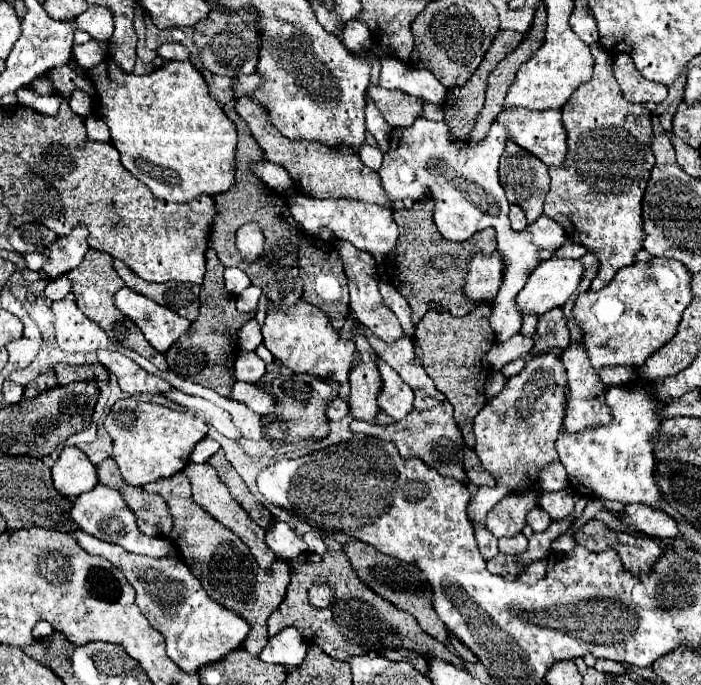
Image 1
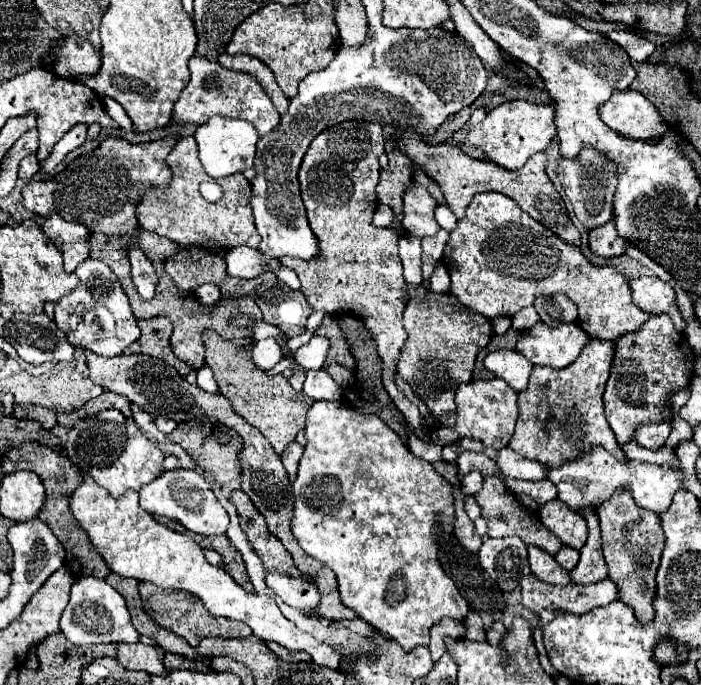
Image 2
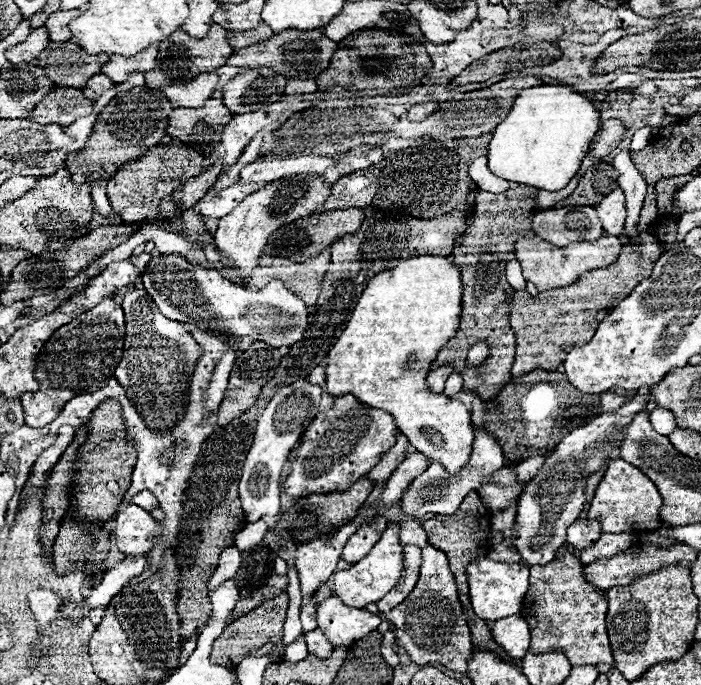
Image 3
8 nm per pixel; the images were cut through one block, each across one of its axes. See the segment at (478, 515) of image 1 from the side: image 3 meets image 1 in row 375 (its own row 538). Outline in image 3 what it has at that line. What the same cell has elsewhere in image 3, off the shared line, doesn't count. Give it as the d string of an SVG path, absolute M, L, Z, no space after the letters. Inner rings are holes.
M636 394L624 408L596 416L590 424L580 426L566 434L566 438L548 456L544 468L526 484L516 512L516 548L528 566L552 562L556 550L566 542L566 528L574 524L584 506L584 484L588 474L602 468L614 448L620 446L624 424L630 424L632 416L644 408L648 396Z

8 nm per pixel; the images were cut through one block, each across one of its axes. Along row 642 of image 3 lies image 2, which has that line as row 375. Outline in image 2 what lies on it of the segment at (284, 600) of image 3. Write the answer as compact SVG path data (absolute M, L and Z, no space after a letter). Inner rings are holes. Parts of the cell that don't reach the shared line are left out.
M214 330L204 332L202 336L206 346L206 364L212 368L220 394L230 400L236 414L240 414L246 422L256 426L272 444L276 454L282 454L290 442L294 442L296 434L304 430L306 412L314 404L314 398L300 394L288 384L288 380L278 376L266 376L260 368L254 366L250 358L252 340L224 340L218 338Z

